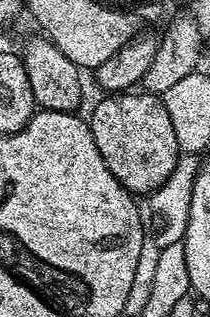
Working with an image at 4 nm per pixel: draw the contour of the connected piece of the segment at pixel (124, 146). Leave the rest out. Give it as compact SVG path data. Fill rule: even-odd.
M110 93L88 115L92 137L96 137L96 149L104 157L104 165L135 196L146 197L155 191L176 169L180 158L176 132L171 118L159 96L149 93Z

